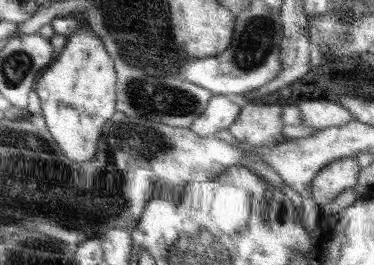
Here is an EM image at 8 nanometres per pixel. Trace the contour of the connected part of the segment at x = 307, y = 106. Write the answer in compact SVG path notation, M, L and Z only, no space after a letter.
M320 97L320 99L312 99L312 101L302 101L298 107L304 116L302 125L314 127L316 131L338 127L355 119L348 109L330 98Z

